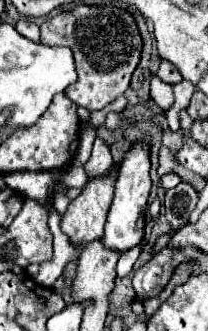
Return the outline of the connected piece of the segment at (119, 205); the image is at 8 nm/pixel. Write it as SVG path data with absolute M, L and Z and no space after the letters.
M140 142L136 144L124 158L120 170L118 170L118 180L114 184L114 200L108 212L104 236L100 242L116 252L128 252L136 244L142 242L144 238L144 214L146 214L146 204L150 196L152 180L150 180L150 158L148 158L148 144Z

